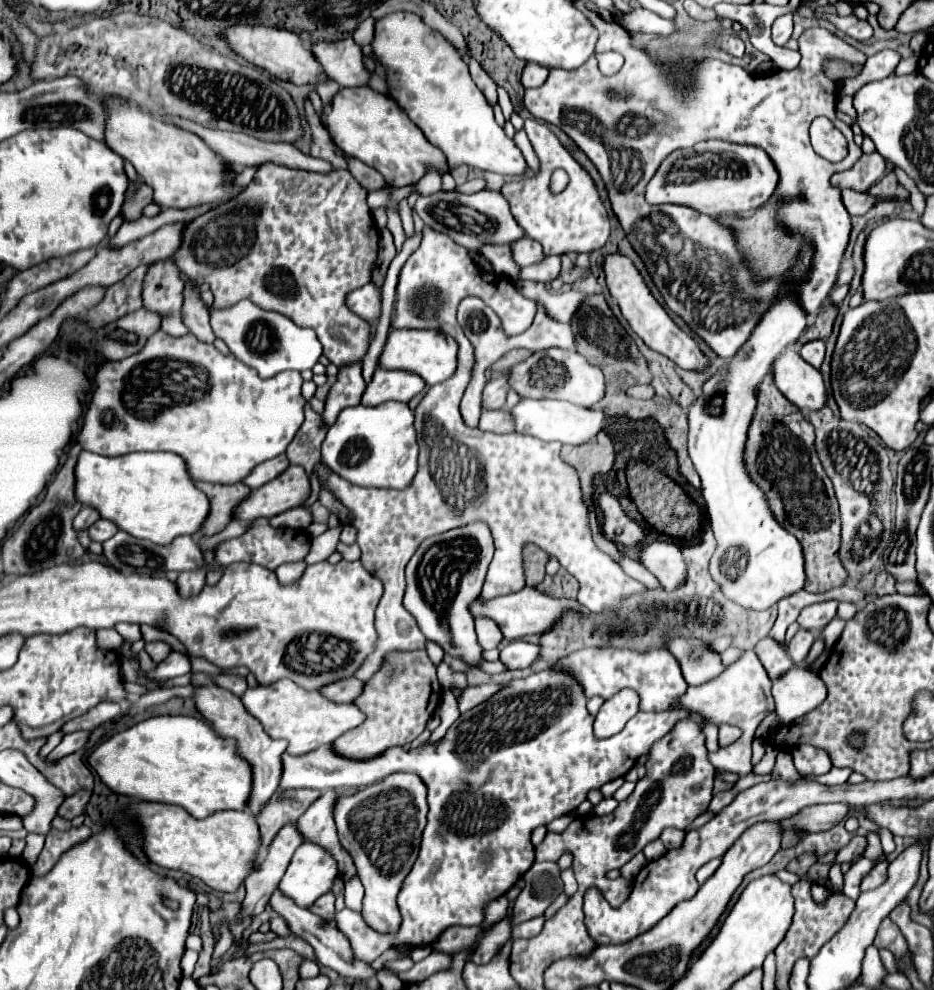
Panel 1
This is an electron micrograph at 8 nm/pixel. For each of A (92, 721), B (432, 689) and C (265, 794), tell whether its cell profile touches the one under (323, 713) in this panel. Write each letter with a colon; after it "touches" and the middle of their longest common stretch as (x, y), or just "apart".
A: apart
B: touches (353, 727)
C: touches (262, 725)

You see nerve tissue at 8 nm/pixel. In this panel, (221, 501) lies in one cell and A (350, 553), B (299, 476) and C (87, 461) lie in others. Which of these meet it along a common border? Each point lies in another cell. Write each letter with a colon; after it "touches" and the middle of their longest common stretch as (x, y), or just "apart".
A: apart
B: touches (238, 503)
C: touches (208, 508)

